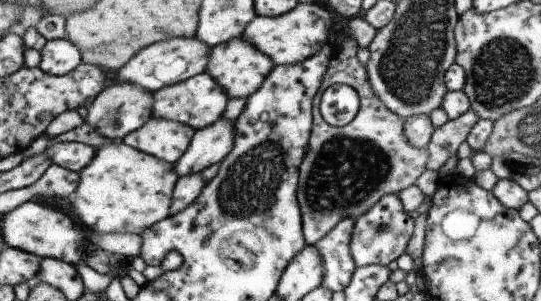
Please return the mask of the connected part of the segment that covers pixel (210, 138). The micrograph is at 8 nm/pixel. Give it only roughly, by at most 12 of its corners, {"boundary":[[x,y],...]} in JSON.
{"boundary":[[224,116],[197,130],[175,164],[179,178],[221,163],[237,144]]}

